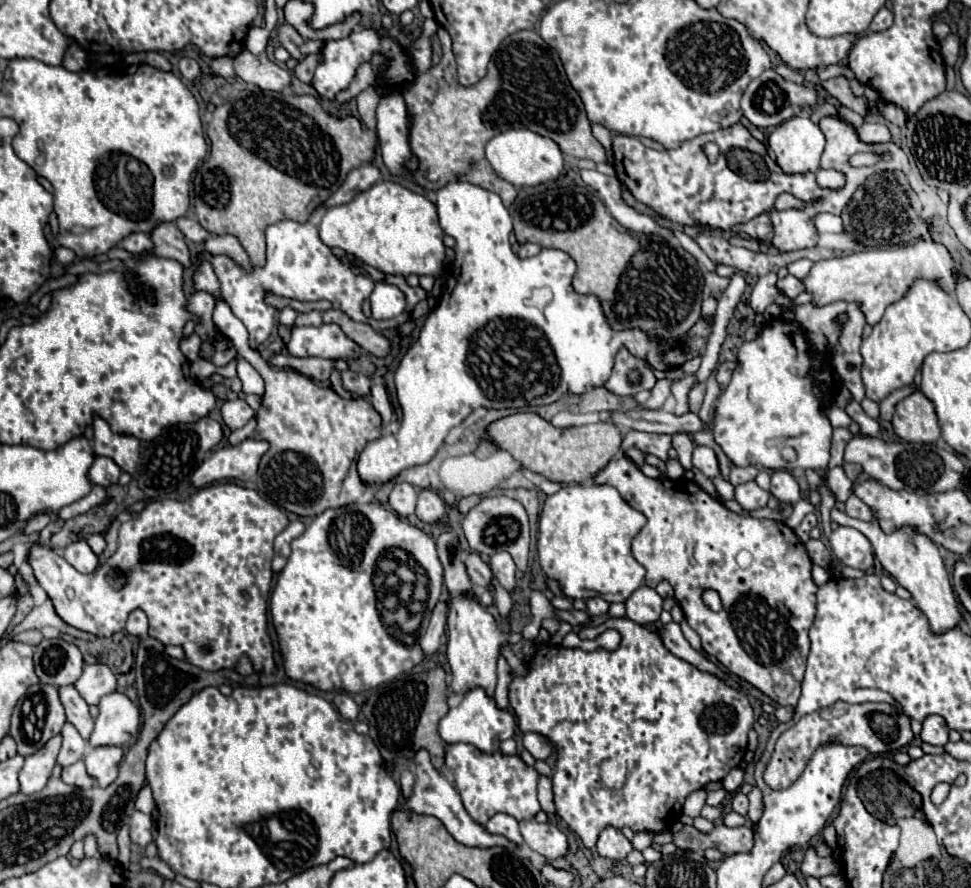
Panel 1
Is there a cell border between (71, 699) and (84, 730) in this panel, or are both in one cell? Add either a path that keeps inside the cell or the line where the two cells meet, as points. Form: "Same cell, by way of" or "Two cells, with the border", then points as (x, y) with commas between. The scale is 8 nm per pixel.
Same cell, by way of (80, 713)

